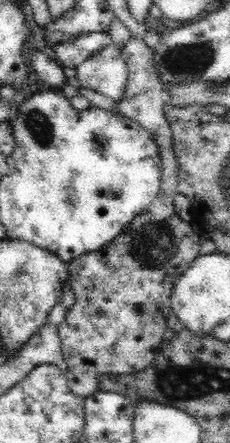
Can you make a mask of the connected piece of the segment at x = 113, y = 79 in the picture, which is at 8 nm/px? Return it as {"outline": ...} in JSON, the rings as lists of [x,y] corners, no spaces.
{"outline":[[[111,42],[77,66],[74,83],[120,104],[126,92],[128,73],[127,62],[123,59],[119,46]]]}

